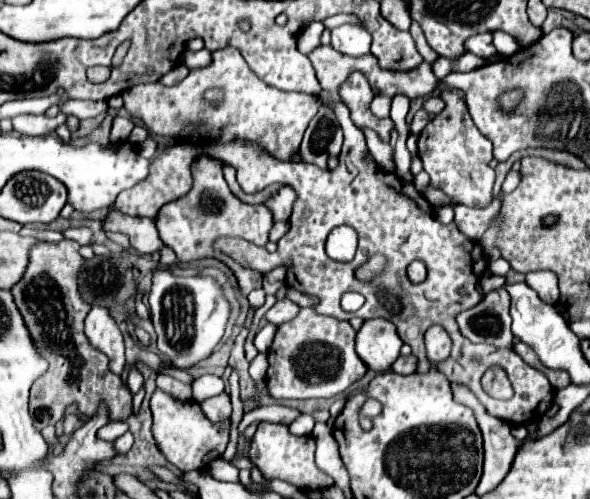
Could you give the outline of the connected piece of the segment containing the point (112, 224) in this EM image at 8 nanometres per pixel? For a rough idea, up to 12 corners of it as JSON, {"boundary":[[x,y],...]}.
{"boundary":[[111,212],[103,230],[123,232],[139,254],[163,246],[151,218]]}

